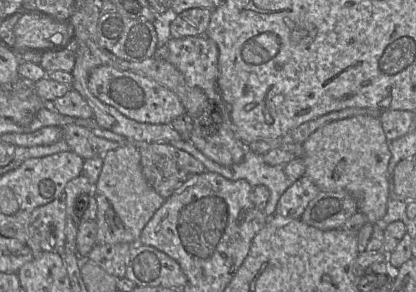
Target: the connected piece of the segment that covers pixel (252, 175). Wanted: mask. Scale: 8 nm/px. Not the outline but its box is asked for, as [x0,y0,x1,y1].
[224,151,295,218]

